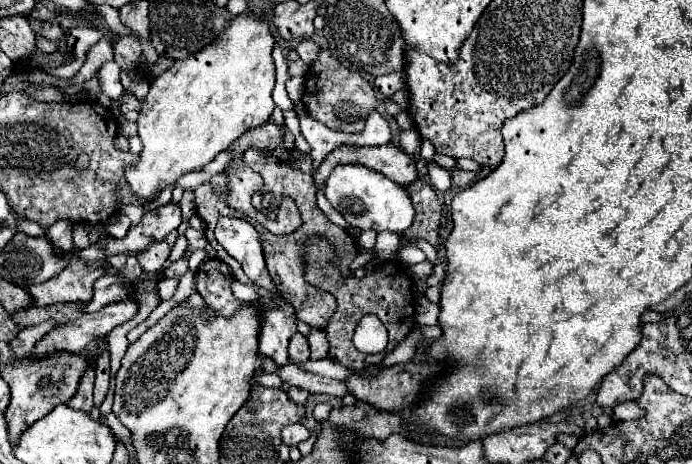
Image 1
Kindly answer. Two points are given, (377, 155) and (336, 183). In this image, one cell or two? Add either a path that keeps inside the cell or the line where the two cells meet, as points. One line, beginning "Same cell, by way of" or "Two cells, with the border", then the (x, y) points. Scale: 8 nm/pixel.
Two cells, with the border (325, 184), (331, 172), (337, 166), (360, 164), (377, 170), (378, 173), (385, 174), (391, 180), (407, 186)

